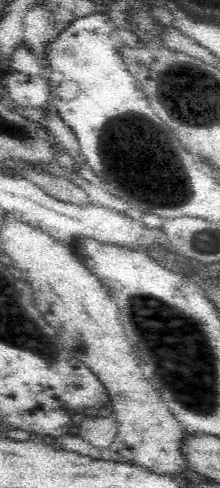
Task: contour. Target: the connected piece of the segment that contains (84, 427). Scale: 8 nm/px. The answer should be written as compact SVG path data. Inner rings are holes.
M103 412L95 417L86 417L76 430L89 444L97 448L107 448L117 436L118 423L110 412Z

